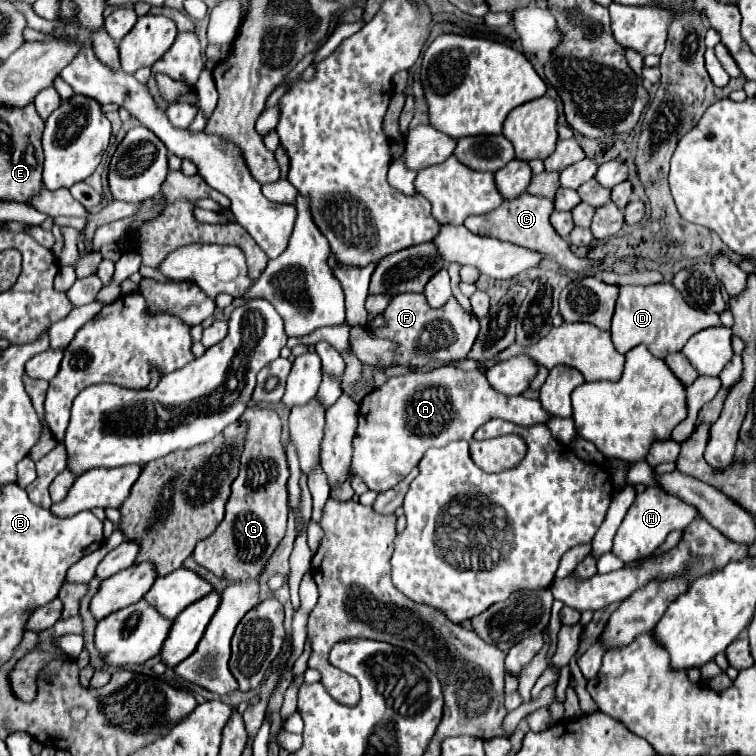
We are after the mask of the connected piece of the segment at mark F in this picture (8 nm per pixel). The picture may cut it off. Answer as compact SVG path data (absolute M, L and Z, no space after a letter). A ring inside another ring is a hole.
M400 293L390 299L382 315L386 323L378 329L370 329L370 333L372 337L392 341L396 345L396 361L408 369L422 369L430 361L454 363L454 361L466 359L480 329L478 317L472 313L466 313L462 305L456 301L456 297L450 297L448 305L442 305L440 309L432 309L424 293ZM424 331L430 333L428 349L420 347L420 337Z

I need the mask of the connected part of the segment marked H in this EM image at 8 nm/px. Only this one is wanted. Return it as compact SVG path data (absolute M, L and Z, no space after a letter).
M648 487L644 493L636 495L636 501L628 509L622 525L618 527L612 553L616 557L620 557L624 563L630 563L636 559L646 559L664 543L664 539L670 531L684 529L696 517L698 517L698 509L694 509L692 505L688 505L676 497L670 497L668 493L660 491L658 487Z

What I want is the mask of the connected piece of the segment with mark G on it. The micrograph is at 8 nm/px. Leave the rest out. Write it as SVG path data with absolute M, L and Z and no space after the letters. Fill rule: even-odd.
M248 407L238 423L248 425L248 431L240 461L240 473L232 483L224 521L194 549L194 561L200 567L208 569L218 579L228 581L248 581L262 575L284 537L288 517L286 481L290 477L290 471L284 449L280 445L282 423L276 411L268 407Z

